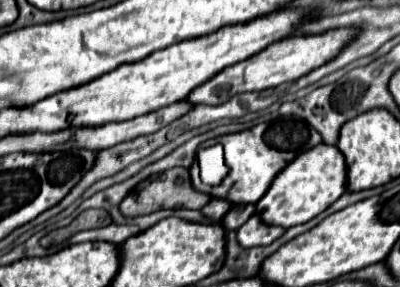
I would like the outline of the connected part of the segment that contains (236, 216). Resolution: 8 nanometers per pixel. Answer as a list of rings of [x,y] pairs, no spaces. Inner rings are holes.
[[[231,206],[231,210],[227,212],[227,216],[221,220],[221,224],[227,228],[227,230],[237,230],[241,228],[253,214],[255,206]]]

